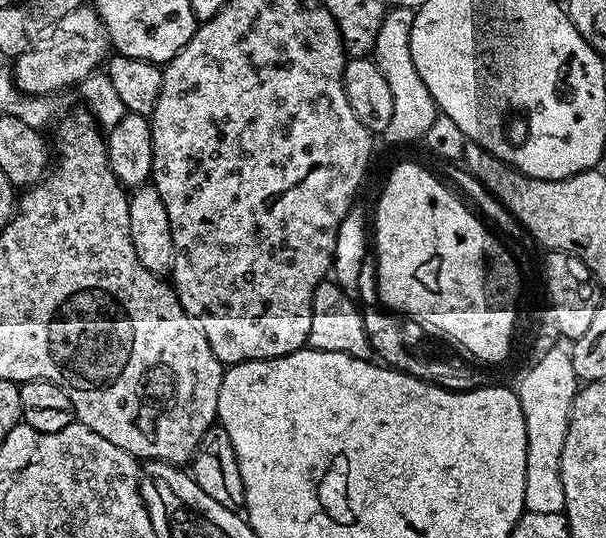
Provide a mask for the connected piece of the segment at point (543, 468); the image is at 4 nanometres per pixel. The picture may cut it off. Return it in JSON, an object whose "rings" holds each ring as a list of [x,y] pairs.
{"rings":[[[554,347],[527,369],[528,373],[517,384],[521,411],[525,415],[527,454],[525,455],[525,503],[528,513],[545,511],[563,513],[565,491],[561,485],[559,464],[561,451],[571,418],[575,394],[581,388],[579,376],[573,371],[573,359],[566,348]]]}

